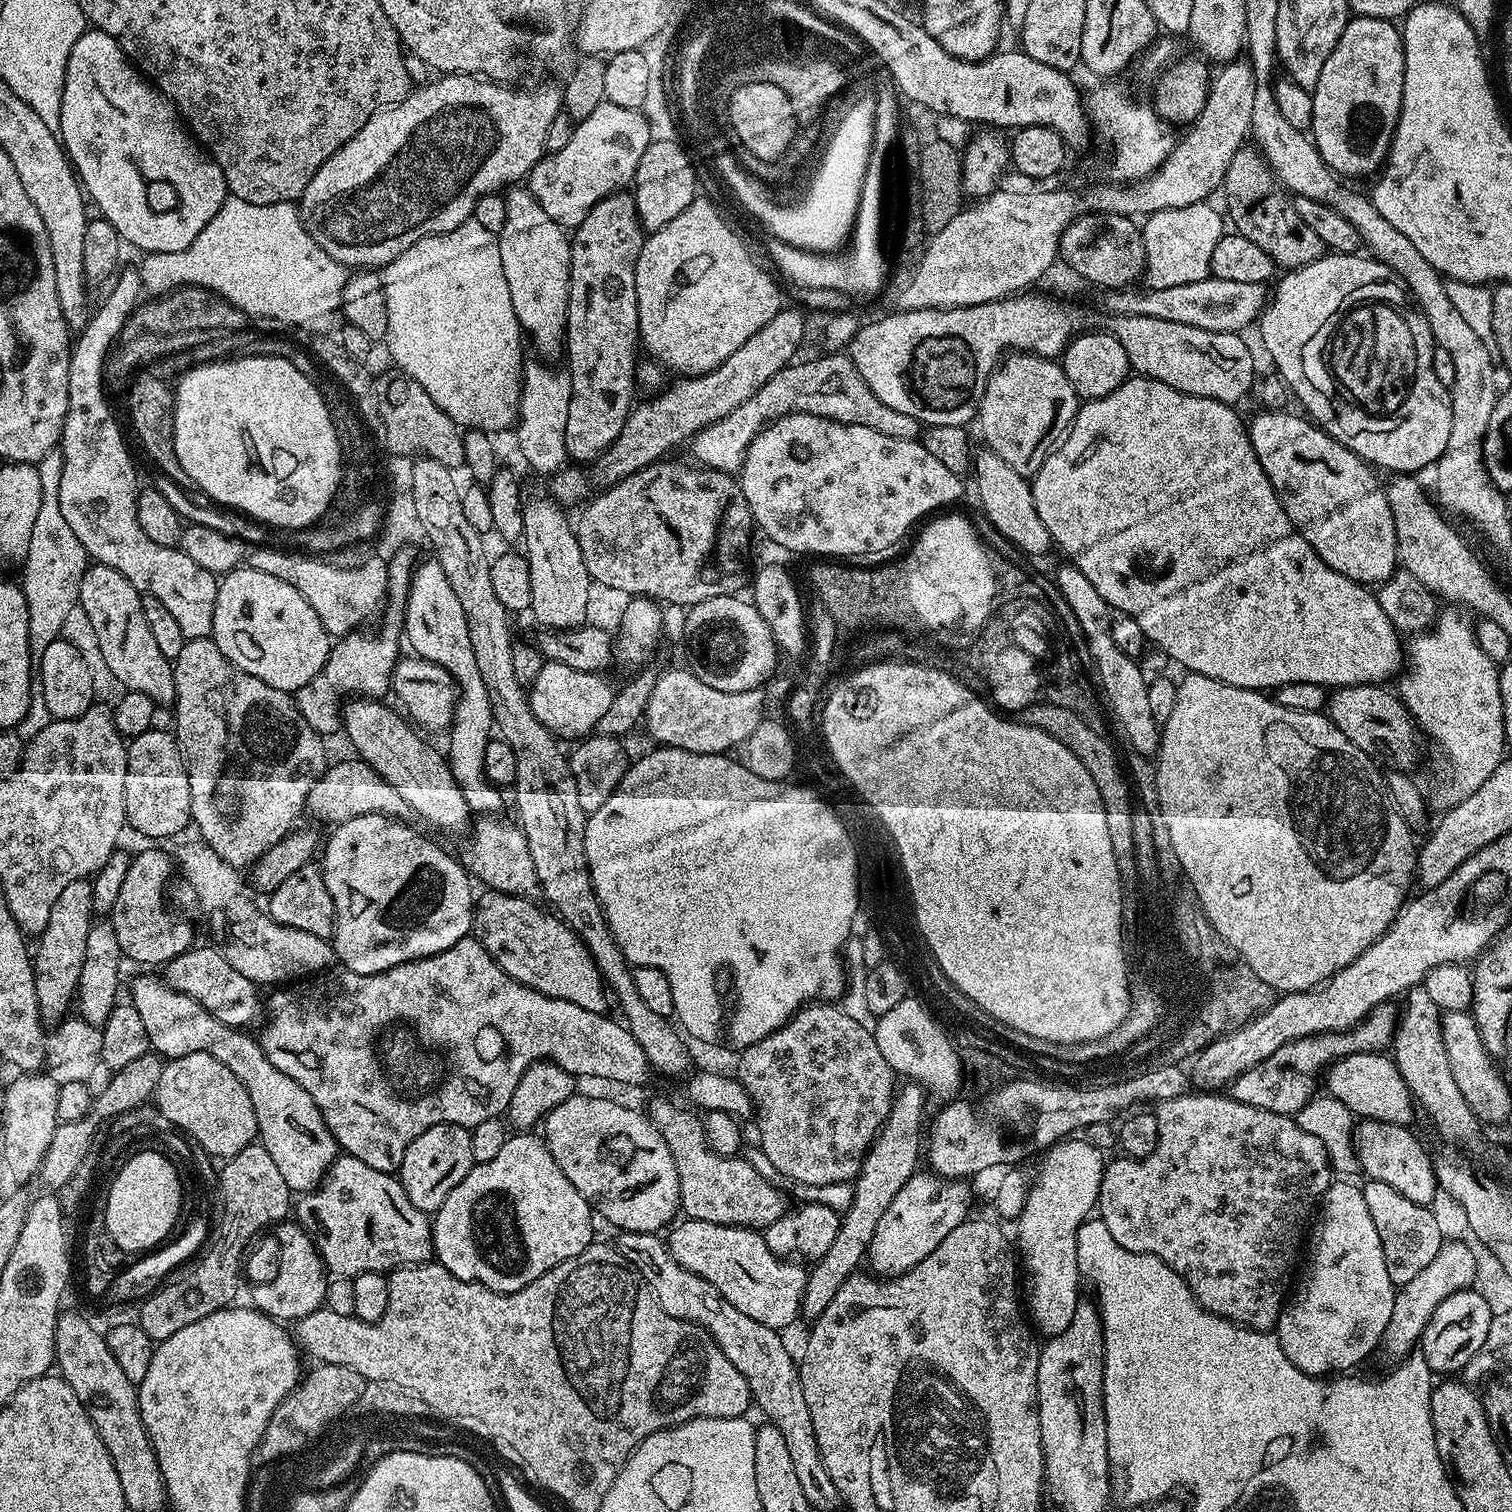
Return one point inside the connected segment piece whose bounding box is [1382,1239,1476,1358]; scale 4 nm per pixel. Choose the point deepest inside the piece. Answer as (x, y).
(1454, 1268)

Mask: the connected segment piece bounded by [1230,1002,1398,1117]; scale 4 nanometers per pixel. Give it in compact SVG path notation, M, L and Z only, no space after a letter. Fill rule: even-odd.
M1392 1002L1379 1004L1359 1024L1343 1032L1319 1032L1316 1036L1298 1038L1294 1042L1286 1042L1286 1046L1278 1046L1278 1050L1274 1050L1270 1058L1238 1074L1231 1082L1230 1094L1238 1102L1246 1102L1246 1106L1258 1106L1258 1110L1270 1110L1274 1114L1295 1117L1302 1106L1306 1106L1306 1102L1317 1095L1316 1079L1319 1076L1321 1079L1325 1069L1343 1056L1355 1052L1383 1053L1391 1045L1398 1023L1398 1008L1394 1005Z

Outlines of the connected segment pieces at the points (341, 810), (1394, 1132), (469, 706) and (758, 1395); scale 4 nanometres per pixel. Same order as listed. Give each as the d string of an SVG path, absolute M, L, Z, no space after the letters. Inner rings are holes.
M356 756L340 760L334 765L331 763L311 787L305 807L309 814L311 812L314 817L330 822L329 824L349 821L350 818L368 813L382 813L403 821L411 819L414 814L403 801L403 797L395 792L394 787L382 779L368 763Z
M1361 1119L1352 1129L1354 1150L1358 1154L1360 1172L1367 1179L1386 1182L1386 1186L1394 1186L1398 1194L1410 1198L1410 1202L1431 1205L1432 1199L1438 1196L1438 1185L1433 1161L1428 1161L1428 1152L1420 1145L1418 1137L1412 1133L1411 1127L1394 1122Z
M434 558L421 559L412 574L412 589L408 592L408 606L404 609L403 635L411 651L421 660L429 660L450 673L458 689L456 706L452 710L452 723L446 755L448 765L466 798L469 808L476 814L500 814L504 796L484 770L484 755L488 741L493 739L492 707L486 694L486 682L478 671L474 659L474 646L470 646L470 630L466 626L466 613L462 611L454 589L442 566Z
M620 1232L617 1237L617 1240L614 1241L616 1251L620 1252L622 1258L626 1258L640 1271L642 1278L655 1294L658 1306L662 1306L662 1310L666 1310L666 1314L670 1314L674 1318L688 1320L691 1324L699 1324L700 1327L705 1328L722 1350L722 1354L726 1354L726 1358L730 1358L730 1362L734 1362L734 1366L738 1366L738 1374L742 1374L742 1378L746 1378L748 1389L752 1391L752 1404L755 1407L760 1407L768 1415L765 1417L775 1428L782 1430L782 1438L786 1438L790 1459L794 1462L795 1472L798 1473L798 1482L802 1482L802 1491L806 1493L806 1498L812 1503L813 1509L820 1510L827 1504L832 1508L841 1507L842 1501L838 1490L834 1486L834 1482L830 1482L830 1474L826 1474L826 1466L822 1462L822 1454L818 1450L818 1438L814 1438L814 1422L810 1422L810 1410L806 1406L806 1397L802 1394L802 1382L797 1361L795 1359L792 1361L792 1356L788 1353L783 1338L780 1337L783 1335L777 1329L766 1326L762 1322L754 1322L754 1318L750 1318L746 1314L742 1314L742 1310L730 1306L730 1302L726 1302L726 1298L722 1298L722 1294L718 1294L718 1290L714 1290L714 1286L710 1282L706 1282L706 1278L698 1278L698 1274L678 1266L678 1262L674 1262L674 1258L670 1254L667 1243L657 1233Z

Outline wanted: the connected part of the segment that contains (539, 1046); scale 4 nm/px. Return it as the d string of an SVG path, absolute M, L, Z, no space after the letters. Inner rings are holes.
M466 934L466 935L465 935L465 936L463 936L463 937L462 937L462 938L461 938L461 940L459 940L459 941L458 941L458 942L454 942L454 946L450 946L450 950L446 950L446 951L445 951L445 952L439 952L439 954L437 954L437 956L428 956L428 957L427 957L427 958L426 958L426 959L425 959L425 960L411 960L411 961L410 961L410 962L406 962L406 963L405 963L405 964L399 964L399 965L398 965L398 966L394 966L394 967L393 967L393 968L391 968L391 969L390 969L390 970L386 970L386 971L385 971L385 972L375 972L375 973L374 973L374 974L358 974L358 973L357 973L357 972L350 972L350 971L347 971L347 970L340 970L340 973L338 973L338 974L337 974L337 976L332 976L332 977L330 977L330 978L329 978L329 980L324 980L324 981L322 981L322 982L321 982L321 984L312 984L312 985L310 985L310 986L309 986L309 988L304 988L304 989L302 989L302 990L301 990L301 992L291 992L291 990L290 990L290 989L292 989L292 988L291 988L291 987L288 987L288 986L284 986L284 987L281 987L281 988L280 988L280 989L279 989L279 990L276 990L276 991L273 991L273 992L276 992L276 993L274 993L274 994L273 994L273 996L272 996L272 997L270 997L270 998L269 998L269 1000L268 1000L268 997L267 997L267 1000L266 1000L266 1020L267 1020L267 1016L268 1016L268 1025L266 1025L266 1026L265 1026L265 1028L264 1028L264 1029L262 1029L262 1030L261 1030L261 1032L260 1032L260 1036L259 1036L259 1035L258 1035L258 1042L259 1042L259 1044L260 1044L260 1045L261 1045L261 1046L262 1046L262 1050L263 1050L263 1051L264 1051L264 1052L265 1052L265 1053L266 1053L266 1055L268 1055L268 1057L269 1057L269 1058L270 1058L270 1062L271 1062L271 1063L272 1063L272 1064L273 1064L273 1066L275 1066L275 1067L276 1067L276 1068L277 1068L277 1069L278 1069L278 1070L282 1070L282 1074L287 1074L287 1076L288 1076L288 1077L290 1077L290 1078L294 1078L294 1082L298 1082L298 1086L302 1086L302 1090L306 1090L306 1094L310 1094L310 1098L314 1098L314 1102L315 1102L315 1103L316 1103L316 1105L317 1105L317 1106L318 1106L318 1110L319 1110L319 1111L320 1111L320 1113L321 1113L321 1114L322 1114L322 1118L323 1118L323 1119L324 1119L324 1121L325 1121L325 1122L326 1122L326 1126L327 1126L327 1127L328 1127L328 1129L329 1129L329 1130L330 1130L330 1134L334 1134L334 1138L335 1138L335 1139L336 1139L336 1143L337 1143L337 1145L339 1145L339 1147L340 1147L340 1148L341 1148L341 1149L343 1149L343 1151L344 1151L344 1152L345 1152L345 1153L347 1153L347 1155L349 1155L349 1156L353 1156L353 1157L354 1157L354 1158L358 1158L358 1159L359 1159L359 1160L361 1160L361 1161L362 1161L362 1162L366 1162L366 1166L374 1166L374 1170L378 1170L378 1171L379 1171L379 1172L390 1172L390 1173L393 1173L393 1174L396 1174L396 1173L399 1173L399 1170L400 1170L400 1163L401 1163L401 1162L402 1162L402 1158L406 1158L406 1146L410 1146L410 1142L414 1142L414 1138L418 1138L418 1134L422 1134L422 1130L430 1130L430 1126L438 1126L438 1125L439 1125L439 1124L457 1124L457 1125L458 1125L458 1126L462 1126L462 1127L463 1127L463 1128L466 1128L466 1129L469 1129L469 1130L471 1130L471 1129L472 1129L472 1128L473 1128L473 1127L474 1127L474 1126L478 1126L478 1122L486 1122L486 1121L487 1121L487 1120L495 1120L495 1119L497 1119L497 1118L500 1118L500 1117L503 1117L503 1116L504 1116L504 1115L505 1115L505 1113L507 1113L507 1110L508 1110L508 1103L509 1103L509 1102L510 1102L510 1098L514 1098L514 1089L515 1089L515 1088L516 1088L516 1087L518 1087L518 1082L522 1082L522 1074L526 1074L526 1070L527 1070L527 1069L528 1069L528 1068L529 1068L529 1067L531 1067L531 1065L532 1065L532 1064L539 1064L539 1063L541 1063L541 1062L551 1062L551 1063L553 1063L553 1064L557 1064L557 1065L558 1065L558 1066L562 1066L562 1070L566 1070L566 1071L567 1071L567 1072L568 1072L568 1073L570 1073L570 1075L572 1075L572 1076L574 1076L574 1077L577 1077L577 1078L583 1078L583 1076L585 1076L585 1078L586 1078L586 1079L588 1079L588 1080L613 1080L613 1082L614 1082L614 1083L616 1083L616 1084L644 1084L644 1083L646 1083L646 1082L647 1082L647 1080L648 1080L648 1079L650 1079L650 1078L651 1078L651 1076L654 1076L654 1069L653 1069L653 1067L652 1067L652 1064L651 1064L651 1062L650 1062L650 1061L648 1061L648 1059L647 1059L647 1058L646 1058L646 1050L642 1050L642 1046L638 1046L638 1038L634 1038L634 1034L630 1034L630 1030L629 1030L629 1029L628 1029L628 1026L627 1026L627 1024L625 1024L625 1023L623 1023L623 1022L621 1022L621 1021L620 1021L620 1020L619 1020L619 1019L616 1019L616 1020L617 1020L617 1021L616 1021L616 1020L611 1020L611 1018L610 1018L610 1017L611 1017L611 1015L608 1015L608 1014L605 1014L605 1013L603 1013L603 1012L595 1012L595 1011L594 1011L594 1010L586 1010L586 1009L584 1009L584 1007L582 1007L582 1006L574 1006L574 1002L562 1002L562 1001L561 1001L561 1000L559 1000L559 999L558 999L558 998L550 998L550 997L549 997L549 996L547 996L547 995L546 995L546 994L542 994L542 993L541 993L541 992L539 992L539 991L538 991L538 990L534 990L534 989L533 989L533 988L527 988L527 986L526 986L526 985L525 985L525 984L523 984L523 983L522 983L522 982L518 982L518 981L517 981L517 980L515 980L515 979L514 979L514 978L510 978L510 974L506 974L506 970L502 970L502 966L498 966L498 962L494 962L494 958L493 958L493 957L492 957L492 956L491 956L491 955L490 955L490 954L489 954L489 953L488 953L488 951L487 951L487 950L486 950L486 949L484 949L484 947L483 947L483 946L482 946L482 945L480 945L480 942L479 942L479 940L477 940L477 939L475 939L475 938L473 938L473 937L472 937L472 936L471 936L471 935L468 935L468 934ZM399 1020L401 1020L401 1022L402 1022L402 1023L404 1023L404 1024L412 1024L412 1028L413 1028L413 1030L412 1030L412 1029L411 1029L411 1031L412 1031L412 1032L413 1032L413 1033L415 1033L415 1035L416 1035L416 1036L417 1036L417 1037L418 1037L418 1040L419 1040L419 1043L420 1043L420 1044L421 1044L421 1045L424 1045L424 1044L429 1044L429 1046L428 1046L428 1045L424 1045L424 1046L427 1046L427 1047L428 1047L428 1048L429 1048L429 1049L432 1049L432 1048L441 1048L441 1050L442 1050L442 1051L444 1051L444 1052L445 1052L445 1054L446 1054L446 1055L448 1055L448 1064L449 1064L449 1068L448 1068L448 1080L444 1080L444 1081L442 1081L442 1082L441 1082L441 1084L440 1084L440 1089L438 1089L438 1090L437 1090L437 1092L432 1092L432 1091L429 1091L429 1092L428 1092L428 1093L427 1093L427 1094L420 1094L420 1095L417 1095L417 1096L420 1096L420 1097L418 1097L418 1098L417 1098L417 1100L407 1100L407 1098L406 1098L406 1097L404 1097L404 1096L399 1096L399 1094L398 1094L398 1093L396 1093L396 1092L395 1092L395 1090L394 1090L394 1089L392 1089L392 1084L393 1084L393 1081L392 1081L392 1080L391 1080L391 1079L388 1079L388 1080L389 1080L389 1081L388 1081L388 1080L376 1080L376 1079L378 1079L378 1078L379 1078L379 1076L380 1076L380 1068L381 1068L381 1072L382 1072L382 1060L381 1060L381 1057L380 1057L380 1056L379 1056L379 1055L378 1055L378 1048L377 1048L377 1052L376 1052L376 1039L378 1039L378 1038L379 1038L379 1036L380 1036L380 1031L382 1031L382 1030L383 1030L383 1028L388 1028L388 1027L390 1027L390 1026L391 1026L391 1024L396 1024L396 1023L398 1023L398 1022L399 1022Z

